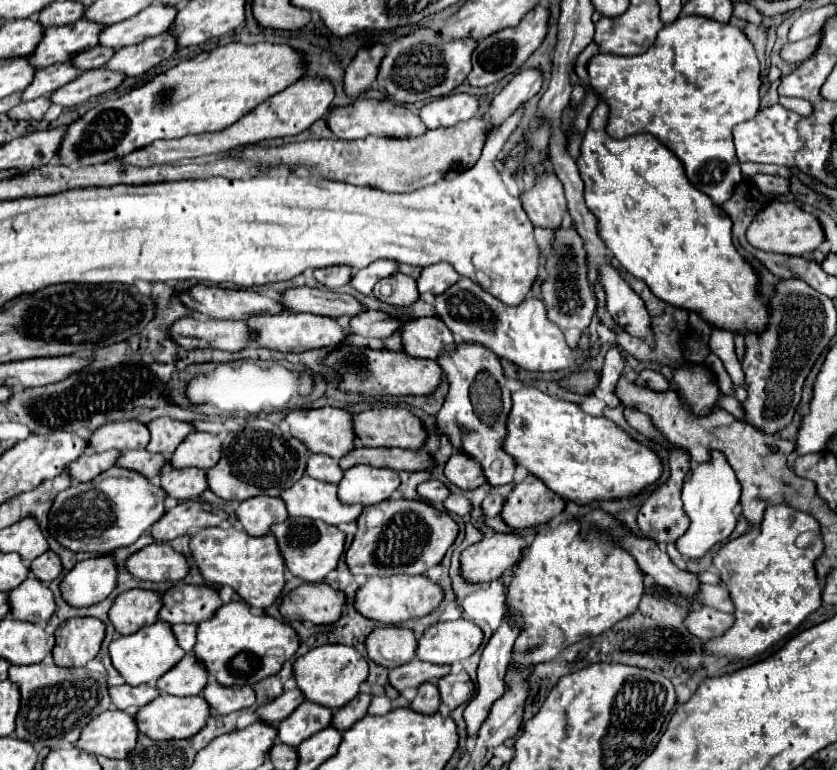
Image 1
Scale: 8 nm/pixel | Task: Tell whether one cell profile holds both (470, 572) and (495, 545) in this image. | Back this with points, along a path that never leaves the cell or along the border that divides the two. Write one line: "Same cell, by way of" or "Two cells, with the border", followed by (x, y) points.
Same cell, by way of (486, 563)

